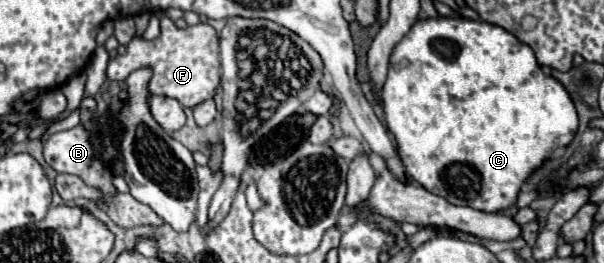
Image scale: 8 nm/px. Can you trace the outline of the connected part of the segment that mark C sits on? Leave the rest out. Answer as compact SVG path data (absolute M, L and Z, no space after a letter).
M440 16L440 18L430 18L430 20L418 20L412 26L412 30L396 44L396 48L392 52L388 78L386 78L384 90L382 90L382 100L384 100L386 126L396 140L398 154L400 154L400 160L402 160L406 172L418 184L422 184L428 192L444 196L452 204L472 206L482 212L500 212L500 210L508 210L510 206L514 206L522 184L528 180L528 176L532 176L534 168L542 166L550 158L550 154L554 152L554 146L568 146L578 130L578 116L576 116L576 108L574 108L570 94L562 88L562 84L554 76L548 76L542 72L540 64L534 58L532 48L522 44L510 32L506 32L504 28L498 28L496 24L468 20L468 18Z

